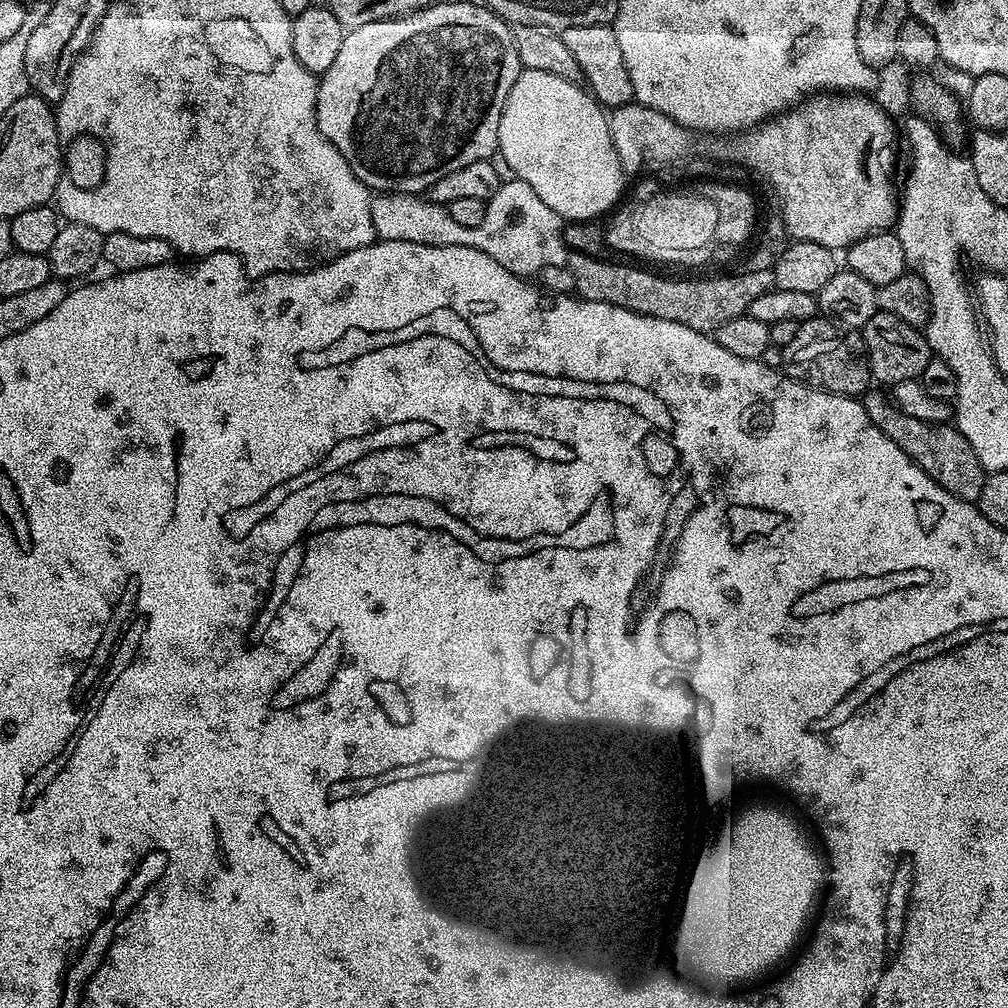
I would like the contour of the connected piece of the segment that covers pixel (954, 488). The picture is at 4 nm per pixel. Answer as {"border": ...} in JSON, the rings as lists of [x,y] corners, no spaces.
{"border":[[[875,390],[864,393],[862,403],[870,422],[874,422],[874,426],[878,426],[878,430],[882,430],[886,438],[893,440],[921,470],[930,478],[934,478],[941,492],[949,492],[960,500],[979,501],[986,473],[970,442],[966,442],[966,438],[962,438],[960,431],[951,423],[931,424],[925,420],[910,418],[900,411],[885,393],[884,396]]]}

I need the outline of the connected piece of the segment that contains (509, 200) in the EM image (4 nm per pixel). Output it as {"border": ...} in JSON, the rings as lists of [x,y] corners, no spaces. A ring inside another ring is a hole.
{"border":[[[514,179],[501,183],[500,189],[488,199],[488,209],[486,210],[486,222],[482,226],[471,228],[462,226],[450,218],[447,207],[443,204],[436,204],[427,198],[421,198],[416,194],[406,192],[386,192],[373,195],[370,206],[370,218],[374,218],[374,230],[380,240],[397,240],[398,242],[418,242],[426,246],[470,246],[474,250],[482,250],[494,258],[506,270],[510,270],[514,275],[521,278],[535,277],[542,270],[542,266],[565,266],[568,263],[568,247],[564,244],[564,224],[562,217],[526,182]]]}

